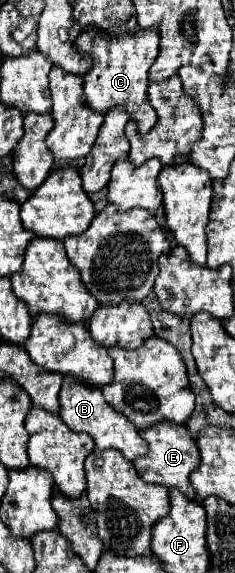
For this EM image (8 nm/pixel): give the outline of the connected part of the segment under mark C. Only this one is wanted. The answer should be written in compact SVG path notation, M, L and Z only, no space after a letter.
M154 29L136 31L130 37L102 37L102 33L82 31L74 41L76 51L92 59L92 69L84 77L84 99L94 113L108 113L112 107L124 107L138 125L138 135L146 135L156 125L156 113L148 103L148 69L158 55L158 33Z

